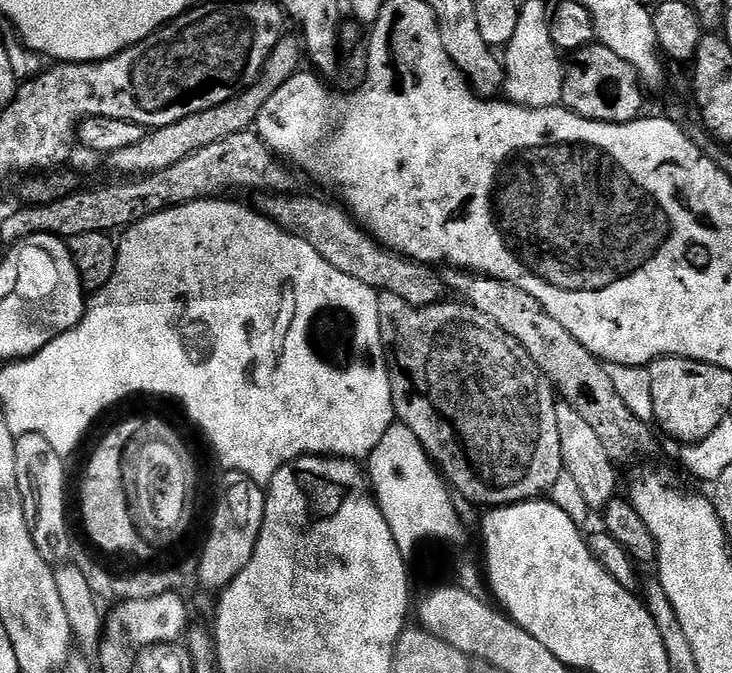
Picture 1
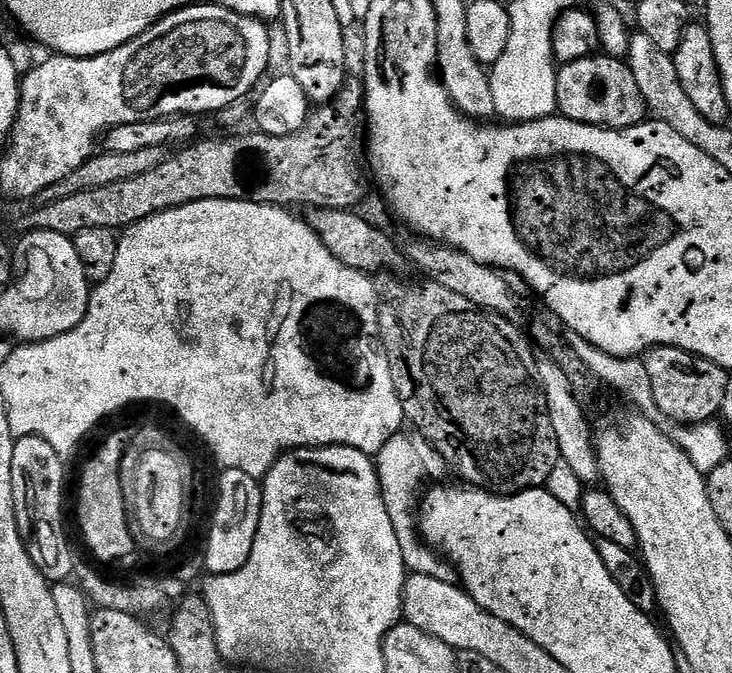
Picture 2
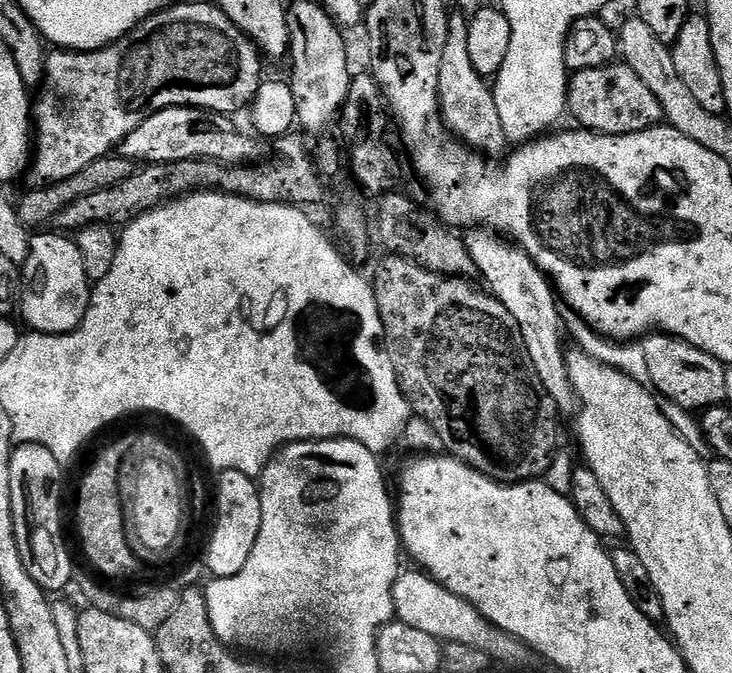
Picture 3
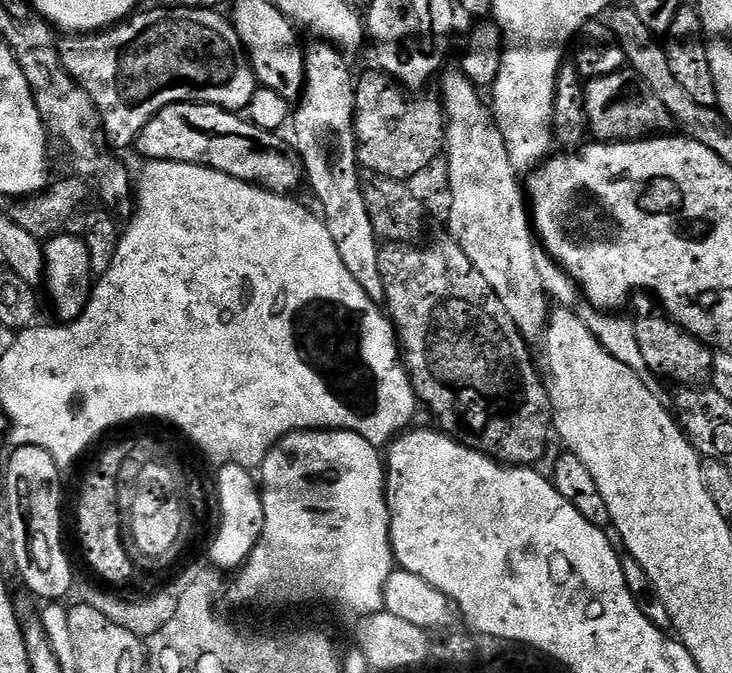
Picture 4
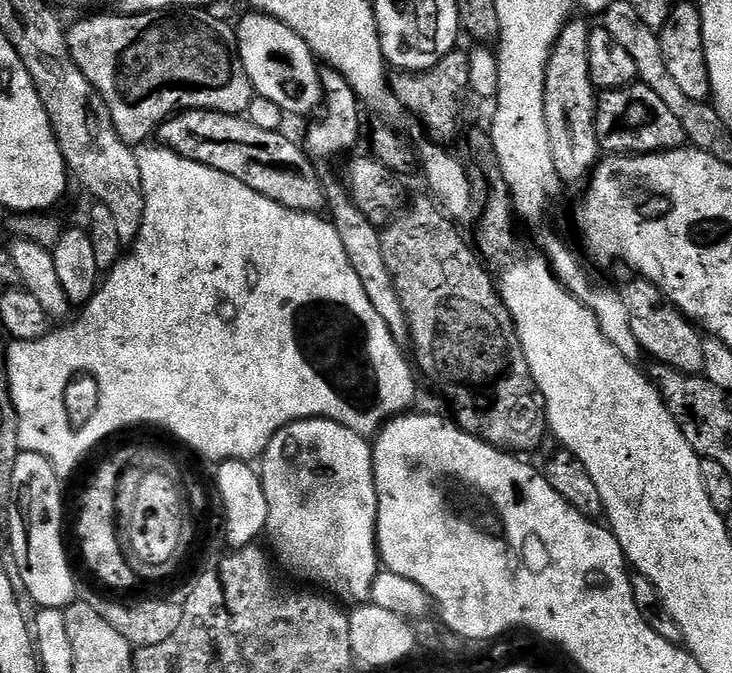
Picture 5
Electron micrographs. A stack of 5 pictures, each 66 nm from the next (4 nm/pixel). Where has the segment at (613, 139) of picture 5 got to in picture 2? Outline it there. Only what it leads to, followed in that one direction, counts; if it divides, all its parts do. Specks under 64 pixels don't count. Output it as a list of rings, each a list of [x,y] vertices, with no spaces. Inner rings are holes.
[[[597,54],[563,65],[557,73],[557,111],[568,120],[610,129],[626,129],[644,122],[647,104],[632,68],[619,57]]]

